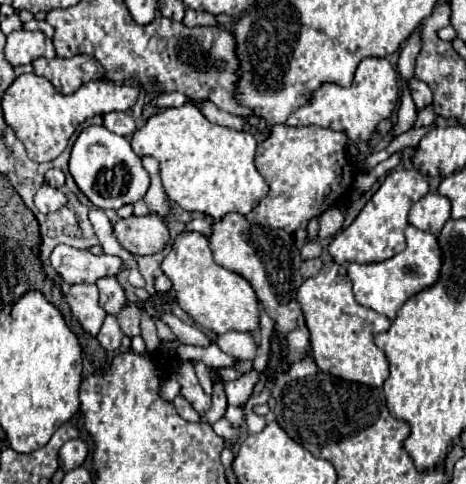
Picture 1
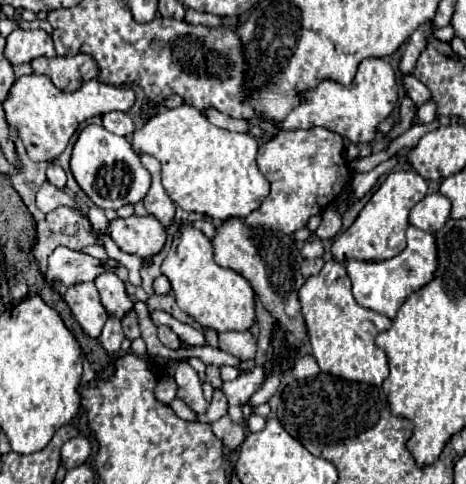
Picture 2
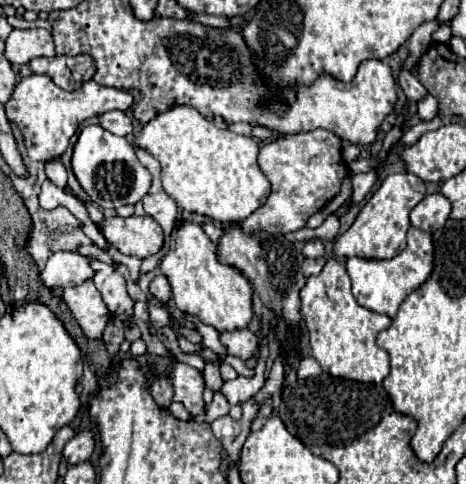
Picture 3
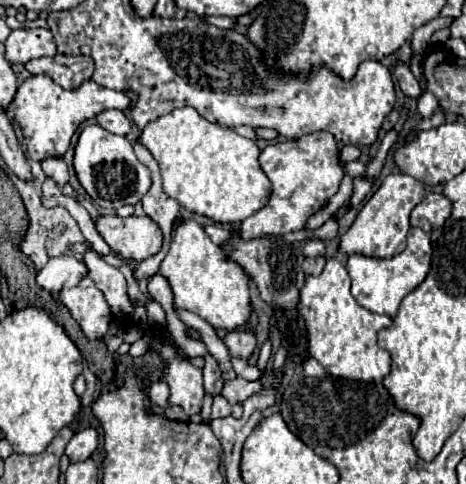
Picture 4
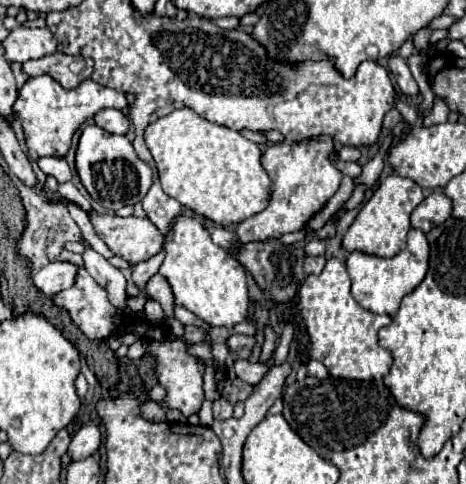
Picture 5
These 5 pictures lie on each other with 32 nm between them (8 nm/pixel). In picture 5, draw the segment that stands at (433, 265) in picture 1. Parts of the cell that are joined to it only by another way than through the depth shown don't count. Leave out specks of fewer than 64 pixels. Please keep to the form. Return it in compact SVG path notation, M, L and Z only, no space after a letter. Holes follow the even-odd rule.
M412 228L408 232L408 246L392 258L376 258L376 256L368 256L362 252L352 252L346 260L346 268L352 278L354 300L362 308L374 314L394 316L398 312L400 300L424 280L428 272L428 260L430 260L430 246L428 246L426 234L418 228Z

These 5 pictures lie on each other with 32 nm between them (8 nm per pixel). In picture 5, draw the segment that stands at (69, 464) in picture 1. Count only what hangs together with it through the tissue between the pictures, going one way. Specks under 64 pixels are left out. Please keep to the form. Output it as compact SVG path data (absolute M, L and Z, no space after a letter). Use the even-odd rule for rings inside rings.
M88 422L84 424L70 440L70 446L68 446L68 456L72 460L84 460L88 456L92 456L98 446L100 446L100 440L102 440L102 434L100 434L100 428L94 424L94 422Z

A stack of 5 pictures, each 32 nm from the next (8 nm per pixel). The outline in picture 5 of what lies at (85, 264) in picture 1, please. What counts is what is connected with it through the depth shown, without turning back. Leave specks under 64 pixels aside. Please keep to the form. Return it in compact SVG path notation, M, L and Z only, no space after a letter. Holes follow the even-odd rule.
M52 260L48 266L44 266L40 272L36 272L34 284L38 290L42 290L46 296L54 296L64 288L70 288L76 282L78 264L70 260Z

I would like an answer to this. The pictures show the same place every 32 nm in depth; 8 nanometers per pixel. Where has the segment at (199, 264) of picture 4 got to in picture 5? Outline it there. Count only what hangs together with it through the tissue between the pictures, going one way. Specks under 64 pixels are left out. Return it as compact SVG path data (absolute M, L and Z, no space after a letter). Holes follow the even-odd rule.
M178 216L172 222L172 238L166 240L166 258L160 266L160 274L170 282L176 304L188 308L194 312L198 318L208 322L210 326L224 326L224 328L234 328L248 316L248 286L246 286L246 272L242 264L224 248L216 246L208 234L208 230L194 218L188 216Z

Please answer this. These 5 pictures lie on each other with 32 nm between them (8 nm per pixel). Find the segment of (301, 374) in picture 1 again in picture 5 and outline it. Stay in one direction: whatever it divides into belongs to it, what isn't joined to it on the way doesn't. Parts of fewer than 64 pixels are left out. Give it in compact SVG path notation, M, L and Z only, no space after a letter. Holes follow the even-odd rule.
M311 359L307 363L307 372L308 376L316 377L320 380L327 378L329 376L328 370L326 367L317 360Z

